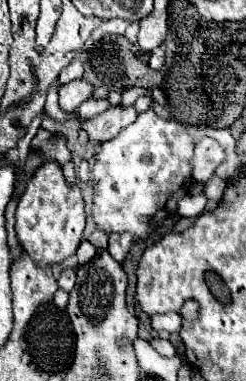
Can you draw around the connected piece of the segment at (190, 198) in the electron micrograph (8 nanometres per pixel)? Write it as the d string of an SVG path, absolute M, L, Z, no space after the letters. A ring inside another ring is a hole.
M185 195L177 205L177 213L181 217L197 217L203 213L205 203L207 203L205 195Z

